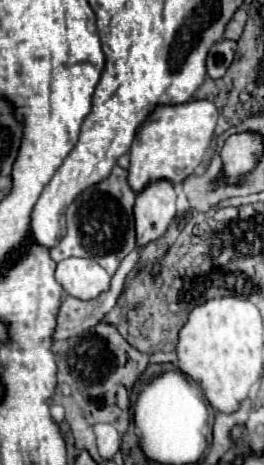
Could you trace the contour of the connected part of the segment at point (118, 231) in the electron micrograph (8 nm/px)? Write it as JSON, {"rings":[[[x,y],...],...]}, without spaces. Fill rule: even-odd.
{"rings":[[[115,167],[113,169],[113,173],[105,179],[105,181],[101,181],[101,183],[97,183],[97,185],[93,185],[93,187],[89,187],[89,189],[85,189],[69,207],[67,207],[67,233],[65,233],[65,237],[51,249],[51,257],[53,257],[53,261],[61,261],[61,259],[67,259],[67,257],[87,257],[87,259],[95,259],[101,267],[105,267],[105,271],[109,273],[109,275],[113,275],[115,271],[117,271],[117,267],[119,267],[119,263],[135,249],[135,223],[133,223],[133,205],[135,205],[135,193],[129,189],[129,185],[127,185],[127,171],[125,169],[121,169],[121,167]]]}

